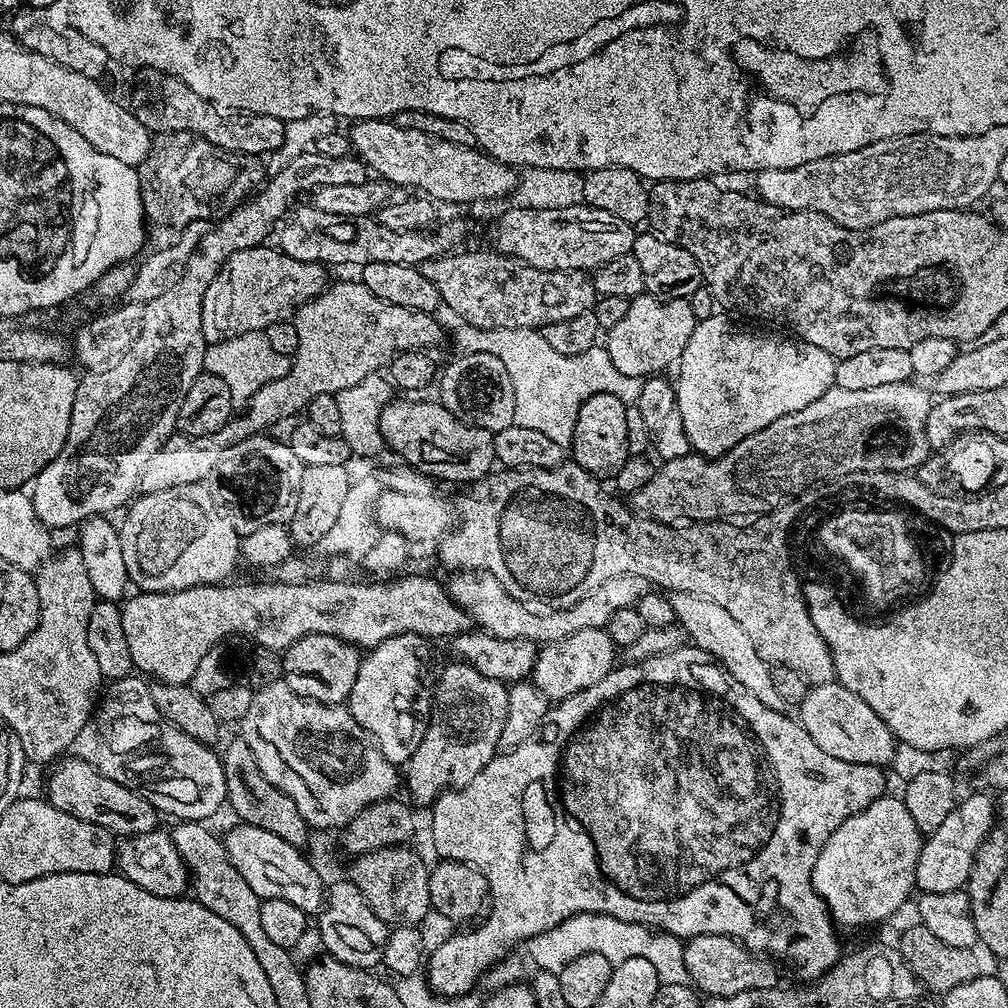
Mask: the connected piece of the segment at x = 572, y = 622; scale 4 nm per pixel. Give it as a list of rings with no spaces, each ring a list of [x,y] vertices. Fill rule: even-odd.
[[[457,571],[449,576],[452,577],[446,580],[448,594],[453,602],[467,614],[473,625],[489,632],[491,636],[530,640],[537,646],[558,642],[562,638],[570,638],[570,634],[574,634],[577,630],[607,628],[615,612],[635,606],[638,598],[642,598],[642,594],[650,590],[646,578],[636,573],[618,574],[615,578],[602,582],[602,586],[590,590],[590,594],[582,598],[582,602],[569,608],[553,608],[545,614],[543,611],[533,610],[529,605],[518,602],[518,598],[509,594],[502,586],[502,582],[494,578],[494,574]]]

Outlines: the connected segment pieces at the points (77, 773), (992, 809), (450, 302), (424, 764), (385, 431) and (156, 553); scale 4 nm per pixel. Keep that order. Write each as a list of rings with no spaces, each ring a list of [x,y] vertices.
[[[66,758],[52,770],[46,799],[65,814],[74,814],[74,818],[82,818],[82,822],[94,822],[94,826],[102,826],[120,838],[146,834],[157,827],[158,813],[154,805],[134,790],[114,782],[114,778],[106,778],[106,774],[94,770],[94,766],[75,758]]]
[[[976,790],[973,793],[973,796],[968,796],[965,800],[963,797],[957,803],[956,808],[950,810],[950,814],[946,814],[942,826],[938,826],[938,830],[927,833],[926,839],[921,843],[920,857],[916,867],[916,888],[921,893],[958,892],[967,885],[968,875],[974,866],[974,858],[978,854],[978,846],[982,846],[982,842],[998,820],[997,805],[994,803],[993,797],[984,790]]]
[[[495,250],[488,252],[464,252],[445,254],[429,260],[422,271],[438,286],[443,307],[461,316],[473,328],[545,328],[554,322],[566,322],[566,318],[578,318],[578,314],[590,312],[598,297],[588,272],[555,272],[538,270],[512,256],[504,256]]]
[[[463,662],[456,663],[448,664],[445,668],[443,665],[439,673],[436,690],[432,693],[432,715],[428,718],[426,734],[422,734],[422,742],[418,742],[406,765],[408,792],[417,805],[431,805],[440,793],[453,788],[464,788],[474,782],[474,778],[478,778],[478,774],[492,761],[500,748],[502,726],[506,726],[509,685],[503,680],[486,678],[486,674],[474,670],[474,666]]]
[[[396,398],[385,406],[380,415],[380,432],[387,447],[393,448],[403,463],[412,465],[437,481],[453,480],[461,486],[482,480],[493,471],[496,464],[493,433],[461,420],[435,399],[400,399],[404,400]]]
[[[207,483],[170,486],[170,490],[145,492],[131,501],[130,507],[124,514],[124,521],[119,521],[118,524],[122,558],[126,562],[129,581],[139,591],[177,592],[203,584],[223,584],[231,577],[228,575],[235,570],[236,563],[238,565],[241,563],[242,537],[230,522],[224,509],[212,497],[212,489]]]

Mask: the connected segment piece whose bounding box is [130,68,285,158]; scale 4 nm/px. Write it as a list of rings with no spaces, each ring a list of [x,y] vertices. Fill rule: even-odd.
[[[141,68],[135,73],[136,85],[132,88],[130,107],[134,118],[142,122],[149,132],[189,131],[200,135],[222,151],[266,157],[267,152],[279,153],[284,147],[285,121],[273,116],[254,116],[247,112],[225,110],[211,104],[206,98],[194,94],[186,82],[166,74],[162,70]]]

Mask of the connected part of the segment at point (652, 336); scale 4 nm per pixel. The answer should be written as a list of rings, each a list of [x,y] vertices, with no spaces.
[[[642,295],[630,300],[630,310],[613,328],[607,329],[606,347],[610,354],[610,362],[614,362],[622,374],[633,378],[647,378],[663,373],[677,363],[686,350],[686,342],[690,342],[690,334],[694,334],[694,326],[698,323],[687,299],[661,299],[659,296]]]

